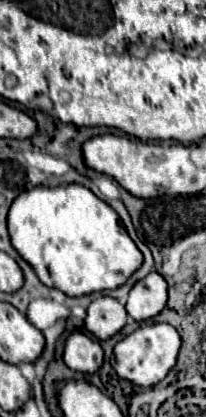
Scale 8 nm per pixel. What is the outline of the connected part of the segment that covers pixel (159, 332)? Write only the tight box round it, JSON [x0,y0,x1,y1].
[114,324,180,388]

